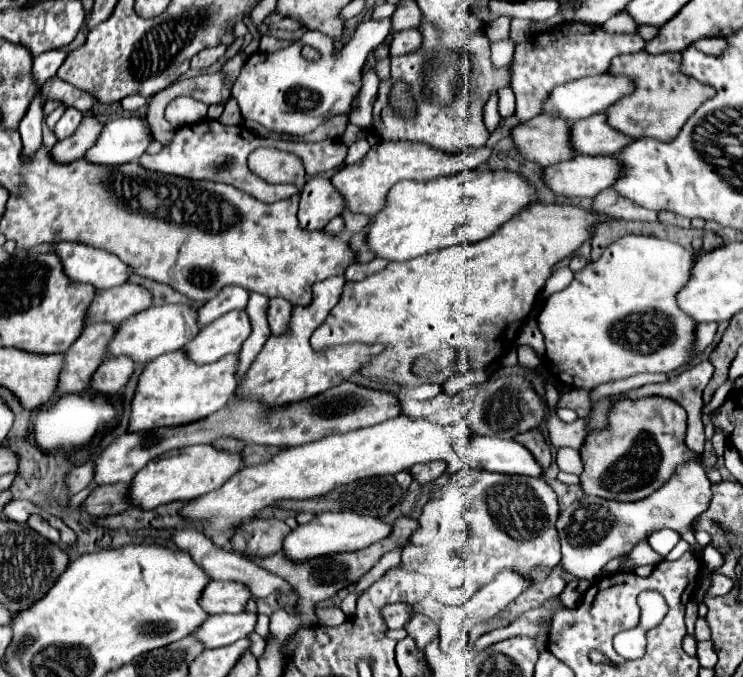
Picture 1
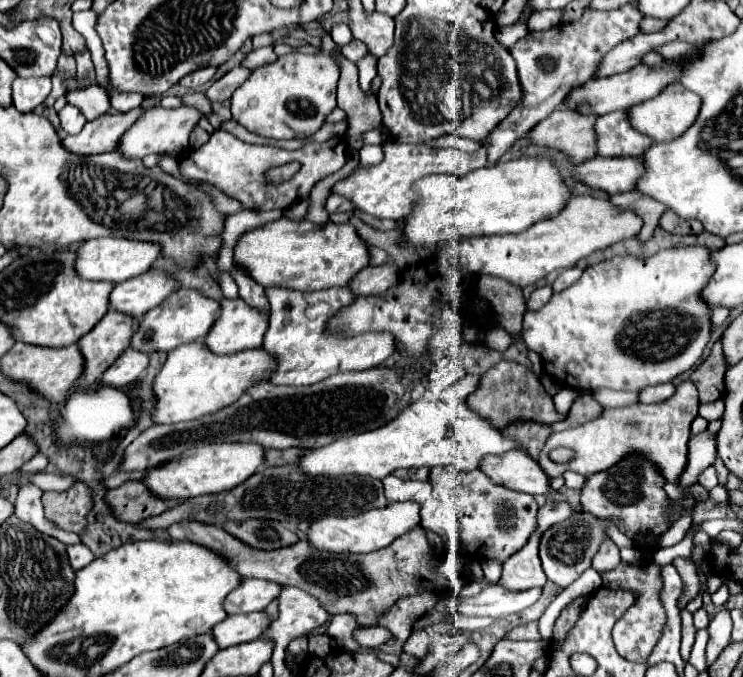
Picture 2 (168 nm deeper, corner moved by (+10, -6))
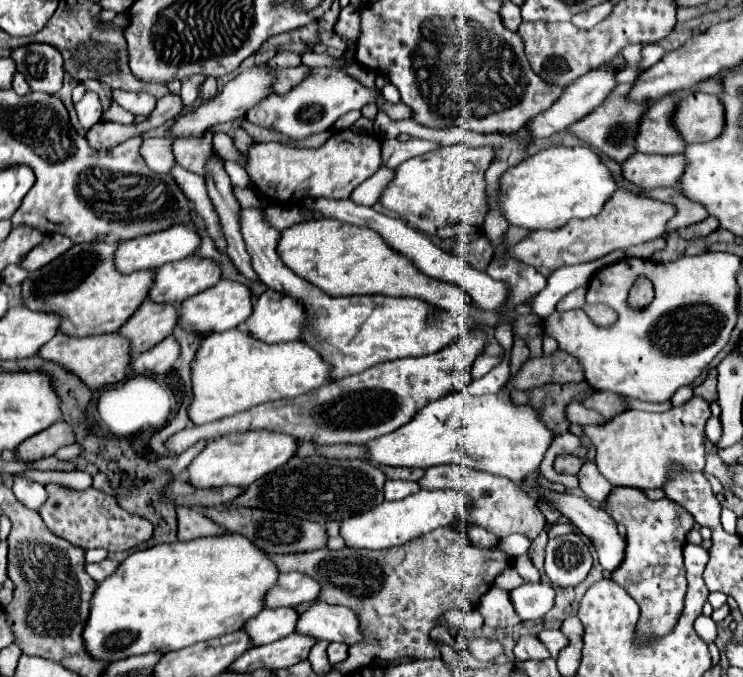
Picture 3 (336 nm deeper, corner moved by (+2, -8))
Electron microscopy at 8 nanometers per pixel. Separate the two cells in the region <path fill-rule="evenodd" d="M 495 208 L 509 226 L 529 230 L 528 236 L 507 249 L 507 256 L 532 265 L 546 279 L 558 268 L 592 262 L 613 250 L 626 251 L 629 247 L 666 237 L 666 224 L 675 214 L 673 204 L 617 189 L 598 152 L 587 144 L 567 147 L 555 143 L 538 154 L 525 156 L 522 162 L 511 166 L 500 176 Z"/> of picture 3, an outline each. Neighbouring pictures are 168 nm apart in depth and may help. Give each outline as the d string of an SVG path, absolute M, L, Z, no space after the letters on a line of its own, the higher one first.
M555 143L504 171L498 182L495 208L509 226L529 231L557 230L572 219L596 216L614 191L615 180L596 150L587 144L567 147Z
M617 189L596 216L572 219L557 230L529 231L528 236L507 249L507 256L532 265L548 279L558 268L592 262L613 250L626 251L629 247L666 237L666 224L674 214L673 204Z

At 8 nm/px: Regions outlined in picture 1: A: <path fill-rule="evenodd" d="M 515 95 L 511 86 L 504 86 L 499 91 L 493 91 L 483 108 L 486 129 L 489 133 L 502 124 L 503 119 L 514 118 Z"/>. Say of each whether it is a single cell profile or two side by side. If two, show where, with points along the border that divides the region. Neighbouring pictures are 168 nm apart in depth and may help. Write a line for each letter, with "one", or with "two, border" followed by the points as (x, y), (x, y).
A: two, border (498, 91), (498, 113), (502, 119)

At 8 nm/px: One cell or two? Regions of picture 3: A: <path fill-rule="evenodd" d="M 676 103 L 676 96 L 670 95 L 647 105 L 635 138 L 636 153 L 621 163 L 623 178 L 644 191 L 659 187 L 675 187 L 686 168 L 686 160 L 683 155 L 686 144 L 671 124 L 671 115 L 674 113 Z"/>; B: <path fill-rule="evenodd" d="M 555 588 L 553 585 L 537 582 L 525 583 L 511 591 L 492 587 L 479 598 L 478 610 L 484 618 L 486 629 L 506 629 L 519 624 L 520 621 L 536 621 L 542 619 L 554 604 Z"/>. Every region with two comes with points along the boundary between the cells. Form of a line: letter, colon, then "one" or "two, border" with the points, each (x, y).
A: two, border (636, 153), (659, 154), (682, 153)
B: two, border (509, 591), (508, 597), (511, 606), (521, 620)

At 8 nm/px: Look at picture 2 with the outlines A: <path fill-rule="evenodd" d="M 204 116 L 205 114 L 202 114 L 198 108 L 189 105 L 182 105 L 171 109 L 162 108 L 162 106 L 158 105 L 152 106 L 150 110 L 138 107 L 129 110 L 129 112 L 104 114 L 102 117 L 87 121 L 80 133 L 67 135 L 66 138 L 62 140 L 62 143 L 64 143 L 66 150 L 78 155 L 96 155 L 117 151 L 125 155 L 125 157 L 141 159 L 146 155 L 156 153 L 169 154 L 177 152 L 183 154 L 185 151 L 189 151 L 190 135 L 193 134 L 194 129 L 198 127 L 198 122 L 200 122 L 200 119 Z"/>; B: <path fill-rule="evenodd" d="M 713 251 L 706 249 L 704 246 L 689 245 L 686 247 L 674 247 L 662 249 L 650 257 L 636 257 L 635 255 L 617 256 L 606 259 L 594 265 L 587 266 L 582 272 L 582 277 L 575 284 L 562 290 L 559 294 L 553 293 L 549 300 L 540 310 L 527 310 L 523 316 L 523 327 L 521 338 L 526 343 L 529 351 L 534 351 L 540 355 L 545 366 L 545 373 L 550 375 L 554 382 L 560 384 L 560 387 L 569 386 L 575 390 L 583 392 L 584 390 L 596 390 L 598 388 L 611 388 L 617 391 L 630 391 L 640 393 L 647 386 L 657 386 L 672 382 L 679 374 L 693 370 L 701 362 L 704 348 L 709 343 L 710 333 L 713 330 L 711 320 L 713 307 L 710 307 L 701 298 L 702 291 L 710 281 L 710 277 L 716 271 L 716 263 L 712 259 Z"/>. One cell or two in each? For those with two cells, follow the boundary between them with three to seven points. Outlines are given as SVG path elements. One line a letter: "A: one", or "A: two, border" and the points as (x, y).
A: two, border (146, 110), (121, 136), (117, 150)
B: one

